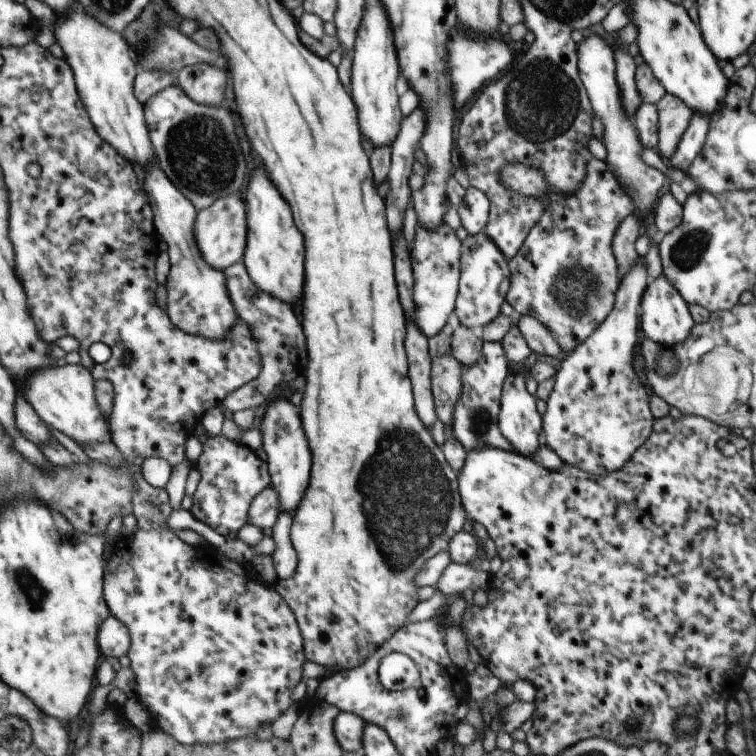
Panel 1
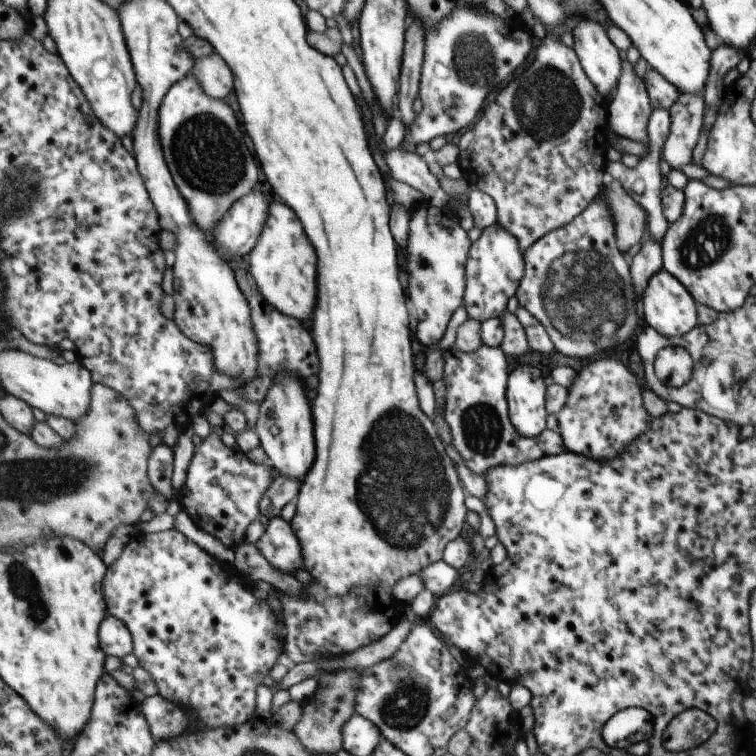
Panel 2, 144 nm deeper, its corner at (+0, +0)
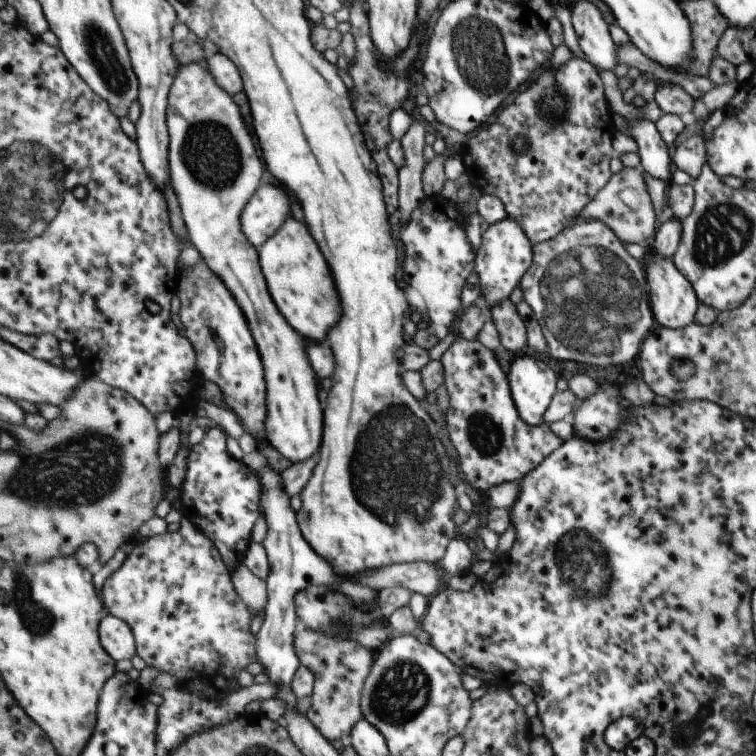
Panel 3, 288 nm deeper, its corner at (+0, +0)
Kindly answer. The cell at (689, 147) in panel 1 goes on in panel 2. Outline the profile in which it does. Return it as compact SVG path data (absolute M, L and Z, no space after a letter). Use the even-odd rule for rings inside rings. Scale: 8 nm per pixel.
M721 44L715 48L715 52L711 54L711 76L707 78L707 86L703 88L703 98L705 98L705 114L703 114L703 128L709 132L711 124L717 118L717 108L723 102L723 94L725 94L725 86L723 86L723 74L731 72L731 68L735 68L747 52L737 50L729 44Z

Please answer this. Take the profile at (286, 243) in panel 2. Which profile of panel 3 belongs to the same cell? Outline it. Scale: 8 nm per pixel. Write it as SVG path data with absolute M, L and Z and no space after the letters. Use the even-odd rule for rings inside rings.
M289 218L279 234L273 236L259 250L259 256L265 278L269 282L269 290L283 316L291 322L291 326L295 326L295 330L299 330L299 334L303 334L303 338L325 340L327 330L335 326L341 316L341 306L339 296L333 288L331 272L307 228L297 220Z

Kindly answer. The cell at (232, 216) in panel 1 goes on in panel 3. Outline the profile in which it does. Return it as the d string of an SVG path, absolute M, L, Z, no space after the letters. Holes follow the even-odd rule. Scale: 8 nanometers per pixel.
M263 184L243 212L243 232L261 250L261 246L267 244L269 238L275 236L277 230L285 224L289 214L289 194L281 186Z

